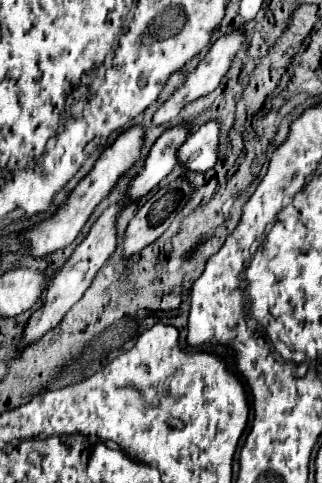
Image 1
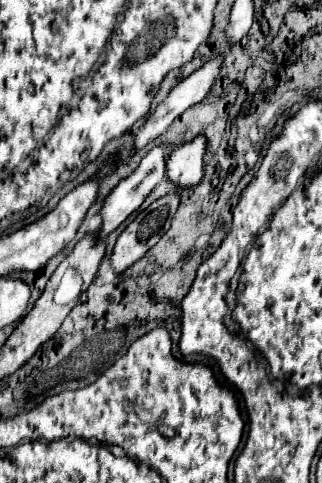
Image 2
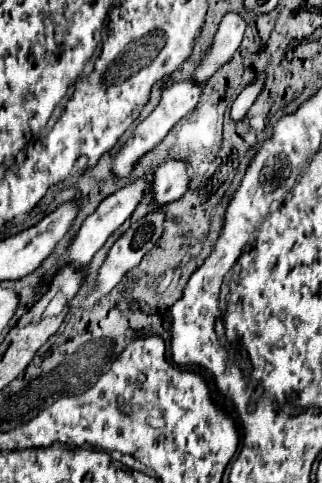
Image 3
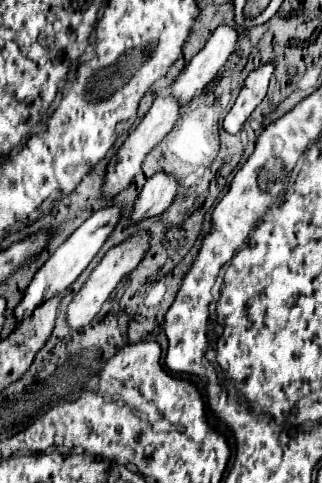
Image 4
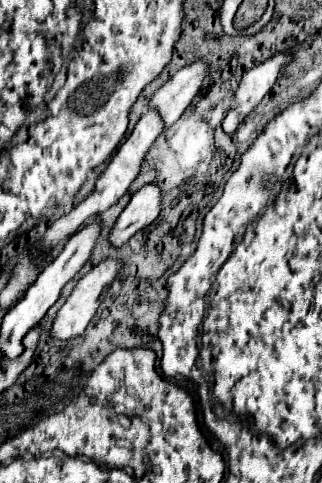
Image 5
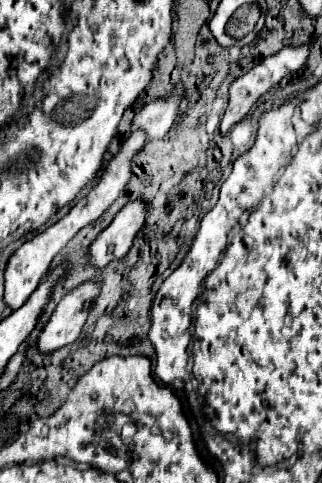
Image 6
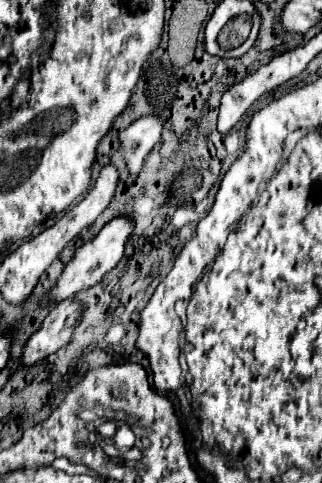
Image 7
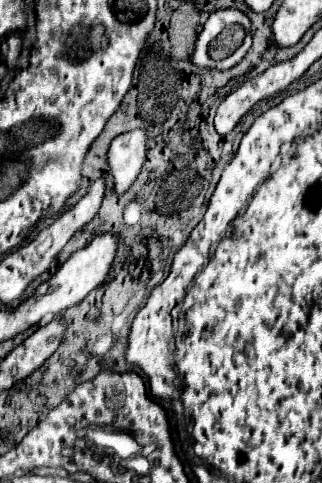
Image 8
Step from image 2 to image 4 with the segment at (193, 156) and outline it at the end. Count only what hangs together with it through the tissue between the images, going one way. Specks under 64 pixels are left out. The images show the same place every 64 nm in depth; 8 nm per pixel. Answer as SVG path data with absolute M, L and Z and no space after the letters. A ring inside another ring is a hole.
M160 170L156 172L142 188L138 202L130 214L130 222L138 222L142 218L152 218L164 212L178 192L178 178Z

